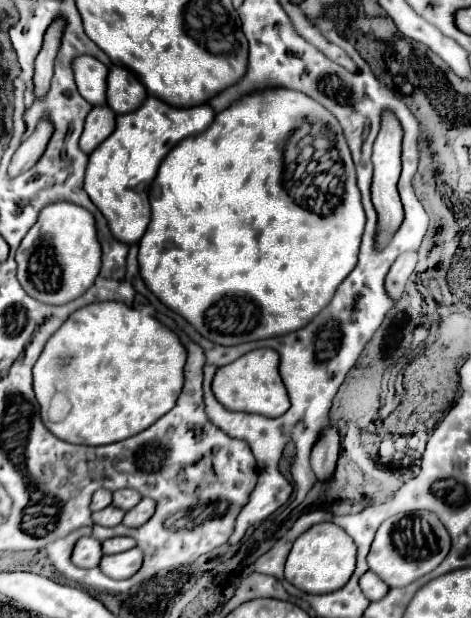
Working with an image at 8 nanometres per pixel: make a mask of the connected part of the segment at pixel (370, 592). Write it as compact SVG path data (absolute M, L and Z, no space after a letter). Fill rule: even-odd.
M367 571L361 579L359 579L359 587L361 591L365 593L365 597L369 601L379 601L385 597L385 593L389 591L389 587L373 573L373 571Z

